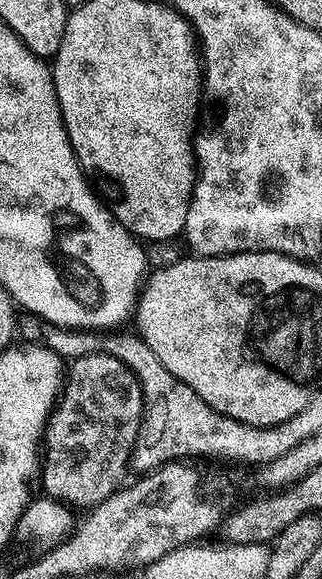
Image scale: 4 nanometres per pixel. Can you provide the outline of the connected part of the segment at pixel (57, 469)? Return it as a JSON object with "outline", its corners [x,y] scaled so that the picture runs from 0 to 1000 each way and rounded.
{"outline":[[[317,608],[227,620],[208,637],[171,708],[134,748],[124,808],[124,827],[140,843],[134,848],[205,872],[280,881],[376,845],[401,827],[398,808],[441,737],[441,712],[444,687],[432,658],[379,623]]]}

